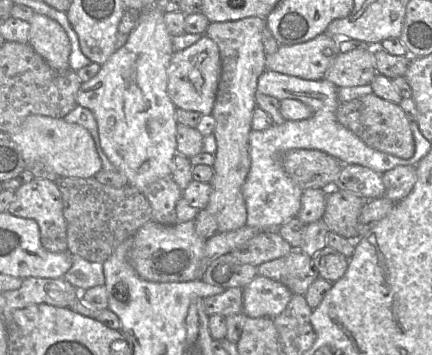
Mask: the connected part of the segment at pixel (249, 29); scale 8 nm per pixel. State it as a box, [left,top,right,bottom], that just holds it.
[205,16,266,233]

